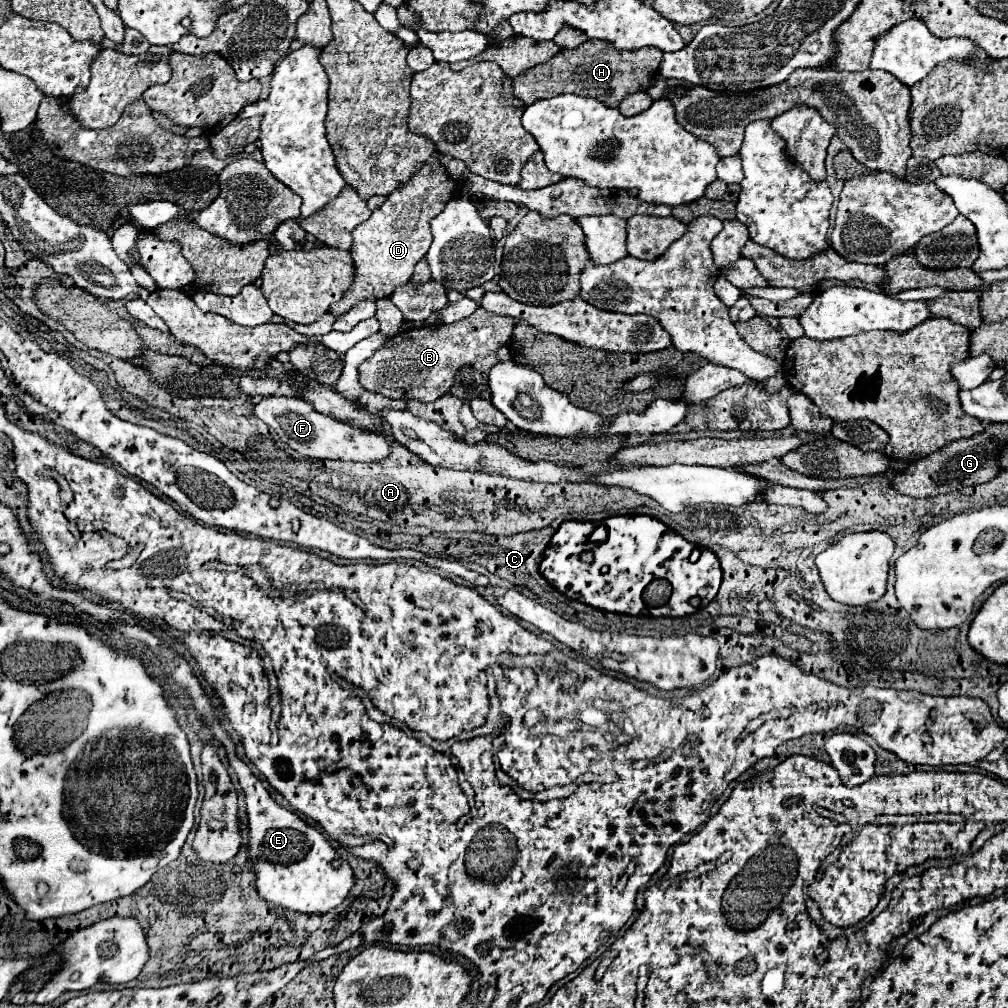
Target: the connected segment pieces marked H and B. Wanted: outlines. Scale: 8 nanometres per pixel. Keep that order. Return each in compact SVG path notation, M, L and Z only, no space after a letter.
M586 40L574 50L560 50L552 60L534 66L512 80L514 94L524 102L532 104L540 98L552 98L564 92L596 98L604 106L618 106L628 94L644 92L650 86L650 80L658 74L664 52L658 48L640 48L636 52L620 52L612 48L606 40Z
M478 306L472 316L458 320L456 324L408 328L406 332L390 338L386 346L360 364L360 384L368 392L388 398L416 398L420 402L434 402L450 392L460 368L470 366L502 348L512 336L512 328L514 320L510 316L492 314L482 306Z

